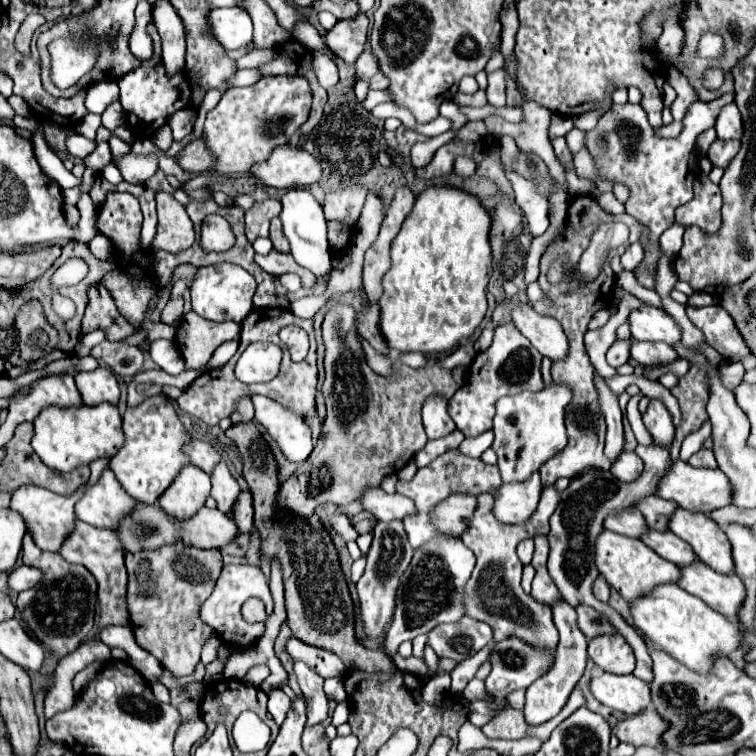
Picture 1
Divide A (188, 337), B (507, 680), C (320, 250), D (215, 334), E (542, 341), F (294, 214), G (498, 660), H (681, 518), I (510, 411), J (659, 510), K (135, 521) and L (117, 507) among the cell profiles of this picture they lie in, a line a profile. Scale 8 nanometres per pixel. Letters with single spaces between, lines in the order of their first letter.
A D
B G
C F
E
H
I
J
K
L

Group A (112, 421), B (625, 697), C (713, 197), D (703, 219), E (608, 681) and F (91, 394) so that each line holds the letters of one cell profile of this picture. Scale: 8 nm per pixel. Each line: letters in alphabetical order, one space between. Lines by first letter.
A
B E
C D
F

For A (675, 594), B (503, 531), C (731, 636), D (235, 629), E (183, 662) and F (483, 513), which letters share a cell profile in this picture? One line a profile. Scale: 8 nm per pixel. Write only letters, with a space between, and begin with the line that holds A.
A C
B F
D
E

